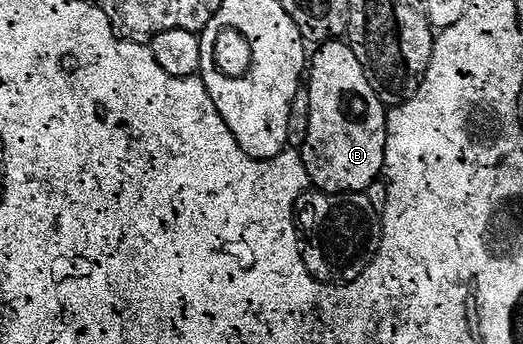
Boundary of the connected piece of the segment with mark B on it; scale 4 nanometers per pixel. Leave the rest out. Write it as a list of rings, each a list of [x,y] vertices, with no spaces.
[[[345,41],[320,44],[307,67],[309,128],[305,144],[299,147],[309,182],[318,192],[352,196],[365,193],[385,170],[387,145],[386,104],[371,85],[370,74],[359,65],[352,47]]]

